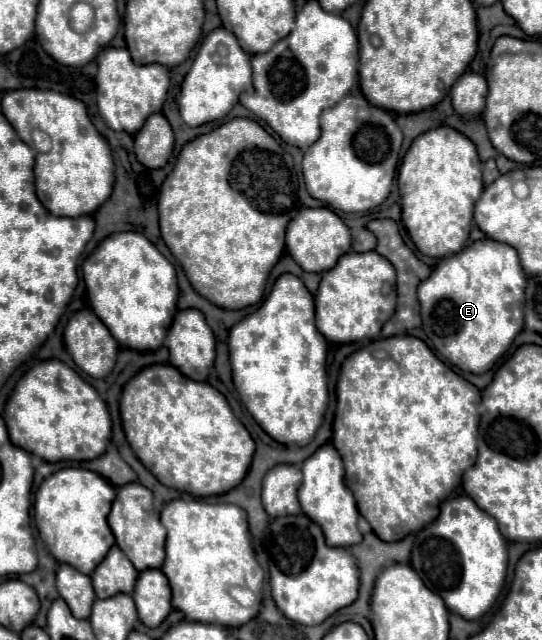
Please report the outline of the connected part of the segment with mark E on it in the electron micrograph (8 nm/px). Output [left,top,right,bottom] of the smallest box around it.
[418,239,526,375]

